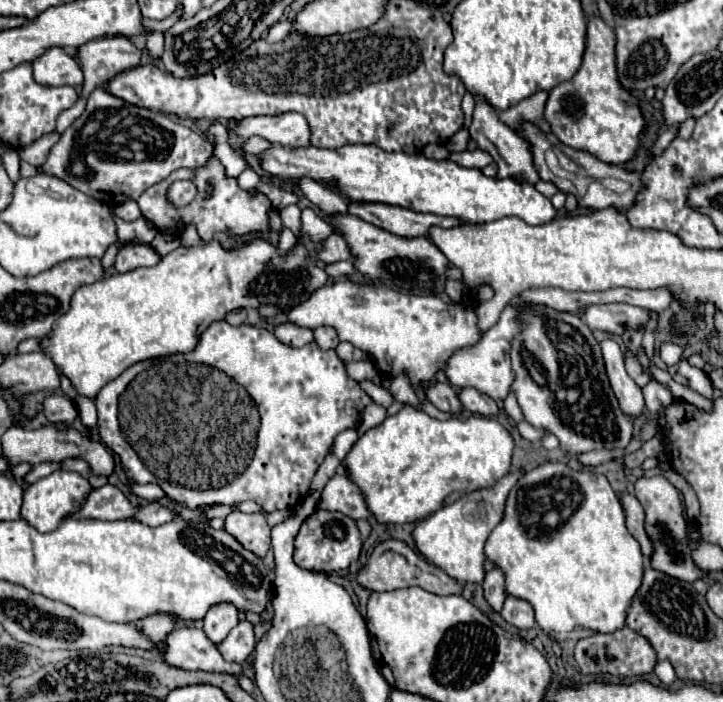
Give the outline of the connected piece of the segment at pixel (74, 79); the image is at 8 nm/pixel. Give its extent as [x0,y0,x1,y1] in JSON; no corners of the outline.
[32,48,82,86]

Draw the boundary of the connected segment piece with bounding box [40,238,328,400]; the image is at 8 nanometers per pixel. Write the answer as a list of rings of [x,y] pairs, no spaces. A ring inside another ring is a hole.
[[[254,238],[230,252],[222,250],[218,242],[194,248],[180,246],[152,268],[136,268],[126,274],[114,274],[94,284],[80,286],[72,294],[70,310],[52,324],[50,334],[40,340],[40,348],[56,364],[58,372],[66,374],[80,396],[94,400],[106,382],[118,378],[132,364],[148,358],[190,352],[198,344],[202,330],[206,330],[210,322],[222,320],[226,312],[234,308],[256,310],[262,304],[278,304],[282,310],[288,310],[306,300],[314,290],[326,286],[326,282],[328,274],[322,264],[308,254],[302,244],[296,244],[286,256],[278,254],[278,250],[264,238]]]

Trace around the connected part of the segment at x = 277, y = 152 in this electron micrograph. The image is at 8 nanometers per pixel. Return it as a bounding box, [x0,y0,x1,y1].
[260,146,556,226]

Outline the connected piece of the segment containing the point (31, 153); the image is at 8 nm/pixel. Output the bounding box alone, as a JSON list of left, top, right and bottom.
[18,132,60,166]

